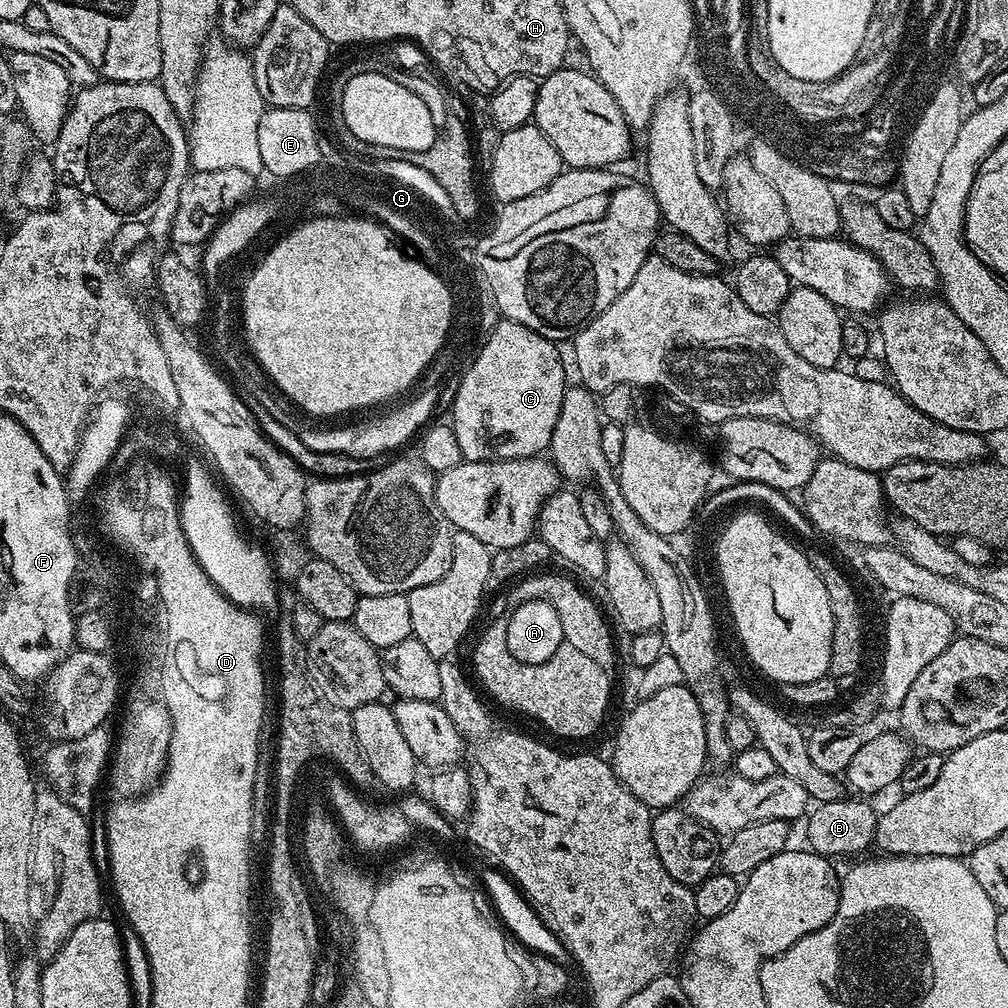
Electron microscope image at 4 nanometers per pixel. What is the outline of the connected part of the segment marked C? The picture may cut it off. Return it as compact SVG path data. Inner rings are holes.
M503 318L498 320L485 341L488 348L484 348L480 355L480 364L468 372L464 388L458 384L454 388L450 423L465 460L521 460L547 453L552 443L554 422L558 422L558 410L562 410L566 387L564 364L556 349L559 347L542 334Z

